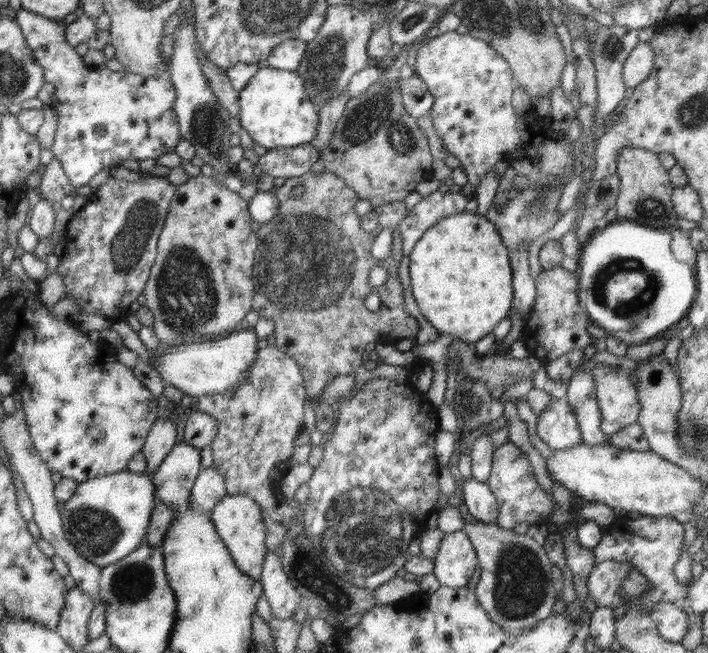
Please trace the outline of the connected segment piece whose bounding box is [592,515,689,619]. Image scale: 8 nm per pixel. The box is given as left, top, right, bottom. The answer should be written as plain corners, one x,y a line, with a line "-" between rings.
643,515
638,520
617,516
613,525
605,529
601,542
598,543
592,553
596,557
596,563
604,561
616,561
632,563
637,572
642,573
651,582
650,590
642,593
636,600
613,608
614,618
622,618
629,606
639,606
643,610
650,611
657,602
678,603
687,597
689,586
680,584
674,576
674,566
681,556
684,543
683,524
670,516
652,517

